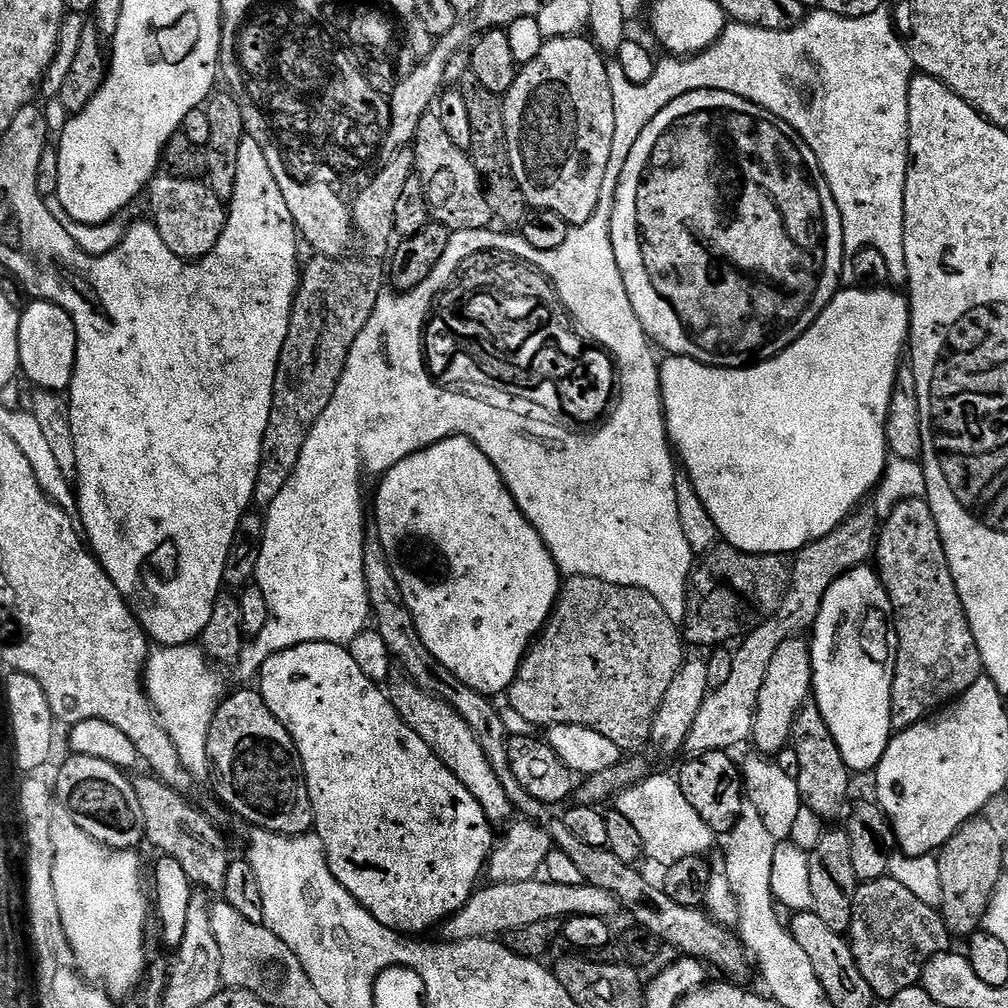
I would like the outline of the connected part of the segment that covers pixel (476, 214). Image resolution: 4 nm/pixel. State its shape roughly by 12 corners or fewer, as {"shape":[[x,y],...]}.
{"shape":[[435,111],[418,126],[414,172],[428,215],[451,233],[493,223],[471,155]]}

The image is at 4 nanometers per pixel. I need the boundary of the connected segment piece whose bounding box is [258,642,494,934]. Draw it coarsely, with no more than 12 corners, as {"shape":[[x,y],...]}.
{"shape":[[345,645],[260,667],[334,878],[420,934],[493,825]]}

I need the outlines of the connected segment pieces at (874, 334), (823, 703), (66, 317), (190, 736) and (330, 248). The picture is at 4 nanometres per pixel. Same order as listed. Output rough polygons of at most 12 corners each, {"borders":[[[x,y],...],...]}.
{"borders":[[[903,291],[660,364],[723,543],[795,554],[883,478]],[[872,566],[822,598],[812,692],[849,773],[892,740],[896,625]],[[32,300],[20,313],[19,371],[67,393],[78,338],[66,310]],[[195,643],[157,647],[148,703],[193,781],[224,680]],[[265,147],[296,231],[313,253],[343,257],[351,207],[328,184],[303,184]]]}

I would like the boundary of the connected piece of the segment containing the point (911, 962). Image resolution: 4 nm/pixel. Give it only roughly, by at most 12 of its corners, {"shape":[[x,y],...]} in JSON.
{"shape":[[891,876],[865,880],[848,927],[881,1001],[953,947],[943,915]]}

